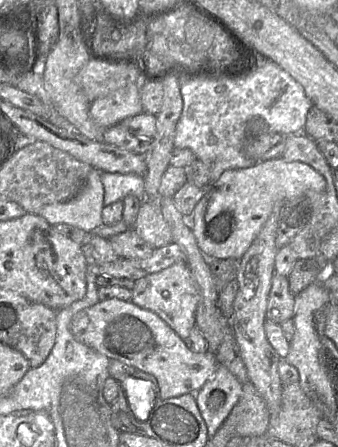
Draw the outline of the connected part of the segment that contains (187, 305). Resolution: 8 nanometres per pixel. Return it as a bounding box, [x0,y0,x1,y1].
[131,262,199,340]

